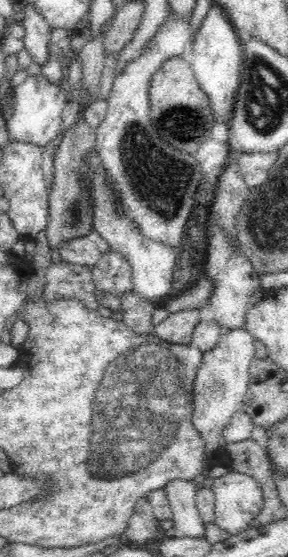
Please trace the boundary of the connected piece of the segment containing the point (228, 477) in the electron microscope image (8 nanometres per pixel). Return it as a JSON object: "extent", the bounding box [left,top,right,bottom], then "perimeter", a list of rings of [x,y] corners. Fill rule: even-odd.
{"extent":[213,472,263,535],"perimeter":[[[239,472],[213,476],[215,494],[214,524],[237,535],[249,529],[249,523],[263,511],[263,490],[254,477]]]}

